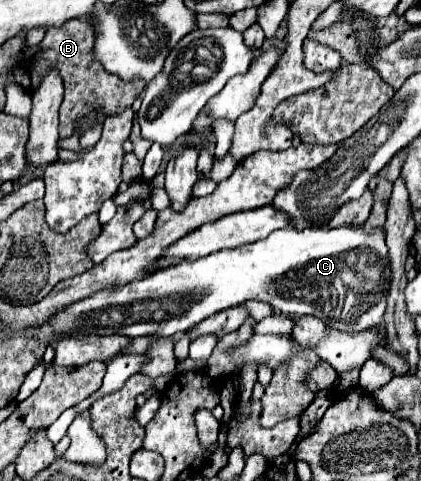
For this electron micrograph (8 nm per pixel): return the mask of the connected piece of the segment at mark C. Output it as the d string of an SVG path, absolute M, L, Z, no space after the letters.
M290 225L250 245L242 245L238 249L222 249L194 261L180 261L178 265L170 265L170 269L160 269L152 275L146 275L140 281L130 281L122 287L92 293L90 297L86 297L86 301L76 301L74 305L66 305L66 309L54 313L54 317L50 317L46 325L34 327L32 337L38 337L38 341L46 341L46 345L50 347L62 341L62 337L70 337L74 333L172 337L176 333L188 331L202 319L222 309L240 305L248 299L264 301L286 315L316 315L326 323L326 327L348 333L378 327L382 325L390 287L390 257L384 235L384 227L374 227L372 231L366 231L364 225L342 225L336 229L330 229L326 225L294 229L294 225Z

